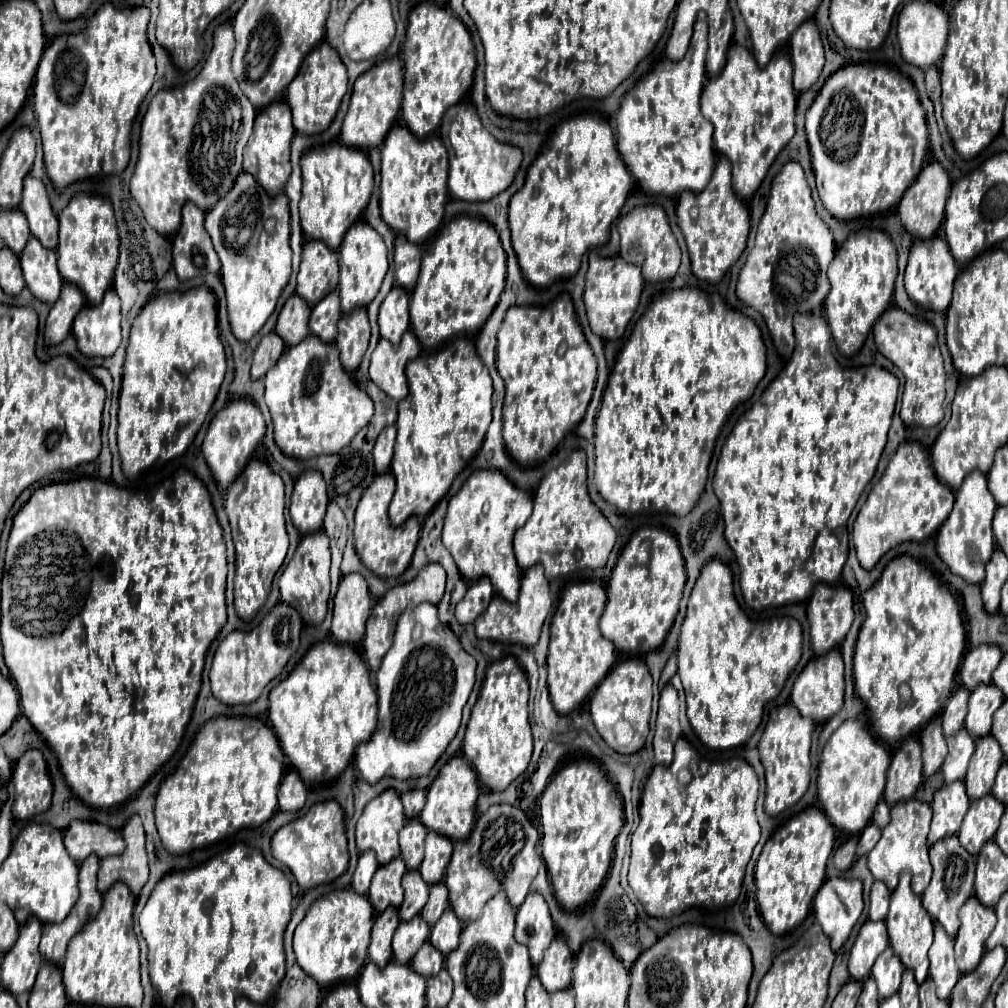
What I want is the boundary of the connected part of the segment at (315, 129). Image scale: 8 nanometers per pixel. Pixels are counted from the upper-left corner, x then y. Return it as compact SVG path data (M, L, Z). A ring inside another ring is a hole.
M326 41L320 43L316 49L312 49L308 53L308 57L302 61L298 75L288 85L288 91L286 91L286 99L292 109L296 133L316 135L316 133L322 133L324 129L328 129L332 119L336 117L340 101L346 93L346 85L348 85L346 67L344 67L340 55L336 53L336 49L332 49Z

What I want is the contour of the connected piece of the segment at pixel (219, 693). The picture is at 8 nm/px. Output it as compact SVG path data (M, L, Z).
M280 603L276 605L264 621L252 629L250 633L244 631L232 631L216 649L214 663L210 671L210 683L212 683L212 695L224 703L224 705L248 705L254 703L266 685L280 675L280 671L286 667L292 653L298 649L302 631L302 617L296 613L296 609Z

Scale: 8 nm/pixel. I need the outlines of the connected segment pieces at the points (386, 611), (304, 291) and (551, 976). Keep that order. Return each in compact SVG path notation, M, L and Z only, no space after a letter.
M426 565L418 577L406 585L398 585L394 589L390 589L372 609L372 615L368 619L366 625L366 635L364 635L364 657L368 661L370 671L378 671L384 653L390 649L392 645L392 633L396 629L396 621L398 617L404 613L404 609L408 605L420 605L420 603L432 603L438 605L438 601L444 597L444 583L446 583L446 571L442 569L442 565Z
M322 241L304 245L296 293L312 307L316 301L338 287L338 251L328 249Z
M556 937L552 945L546 949L542 965L536 969L538 979L542 981L544 989L548 993L568 989L570 977L572 977L572 953L568 949L568 943L564 937Z

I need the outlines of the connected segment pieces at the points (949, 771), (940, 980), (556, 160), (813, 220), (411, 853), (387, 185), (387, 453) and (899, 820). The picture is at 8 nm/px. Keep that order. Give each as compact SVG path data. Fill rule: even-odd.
M960 729L960 733L948 737L946 741L948 741L948 755L942 763L942 773L944 781L950 785L952 781L960 781L966 777L968 761L974 753L974 737L966 729Z
M934 925L934 943L930 947L930 979L936 983L936 995L944 1001L950 999L950 993L960 979L960 971L954 961L954 939Z
M582 115L556 127L550 143L530 165L524 187L510 201L512 245L526 281L548 287L558 279L574 277L588 247L608 243L610 225L620 215L630 185L632 177L620 161L608 121Z
M798 163L784 165L772 181L770 199L758 225L756 247L750 251L736 285L740 301L754 307L766 321L780 357L790 359L794 351L792 317L822 307L828 291L828 265L836 253L828 225L816 215L810 187Z
M412 819L404 825L400 831L400 847L402 847L402 859L406 863L406 869L418 869L424 859L424 837L428 829L418 821Z
M392 127L382 145L380 211L390 229L404 233L408 241L422 243L436 233L448 201L448 151L438 137L416 141L406 127Z
M390 425L386 427L374 447L374 463L376 463L376 473L386 473L390 469L392 453L394 453L394 439L396 439L396 427Z
M910 799L894 805L890 811L890 823L882 829L882 837L876 847L868 853L868 869L876 881L884 881L890 891L896 889L898 877L902 871L910 871L912 889L916 895L922 895L932 877L932 865L928 859L928 843L926 835L932 821L932 809L928 803Z

